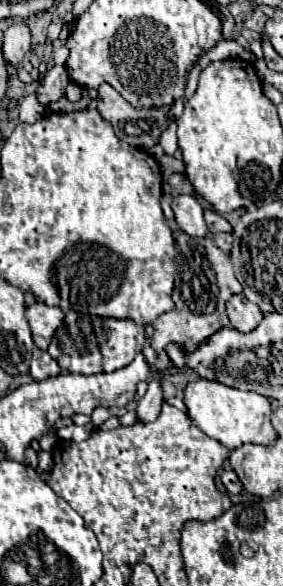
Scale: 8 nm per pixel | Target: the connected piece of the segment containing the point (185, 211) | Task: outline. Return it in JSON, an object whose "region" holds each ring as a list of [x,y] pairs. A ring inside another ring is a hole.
{"region":[[[194,195],[174,197],[172,211],[174,211],[174,217],[176,217],[176,223],[178,223],[180,231],[184,231],[186,235],[194,235],[194,237],[210,235],[210,231],[204,223],[202,205],[198,203],[198,199]]]}

